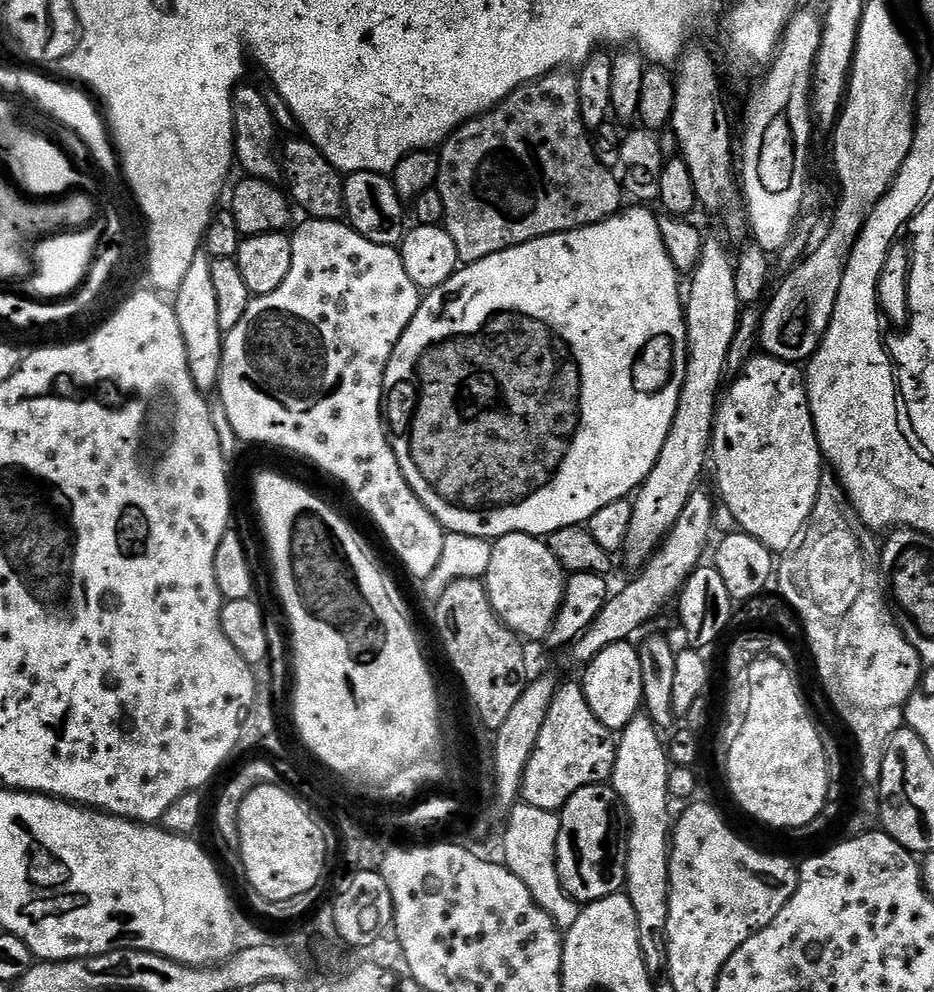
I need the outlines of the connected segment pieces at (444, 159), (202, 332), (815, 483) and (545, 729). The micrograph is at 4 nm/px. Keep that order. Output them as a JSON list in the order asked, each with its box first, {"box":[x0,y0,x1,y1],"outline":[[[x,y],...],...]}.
[{"box":[438,70,622,265],"outline":[[[561,70],[551,72],[548,76],[543,76],[537,80],[531,80],[524,84],[516,92],[512,92],[496,105],[490,112],[482,116],[475,116],[473,120],[468,120],[461,128],[449,135],[442,145],[440,158],[440,178],[438,190],[442,194],[442,206],[444,207],[443,227],[454,238],[454,246],[458,246],[458,258],[461,265],[473,264],[482,258],[490,258],[490,254],[498,254],[502,250],[510,250],[514,246],[522,246],[531,240],[537,240],[543,236],[553,236],[559,232],[569,232],[585,228],[591,224],[602,222],[606,218],[615,216],[621,211],[620,196],[622,197],[622,184],[617,173],[612,173],[602,161],[596,157],[596,152],[592,149],[592,140],[589,129],[585,128],[582,122],[582,110],[578,106],[578,86],[576,76],[571,71]]]},{"box":[174,254,225,393],"outline":[[[198,254],[182,278],[182,286],[174,294],[174,307],[178,318],[178,330],[182,330],[182,342],[186,342],[186,358],[190,366],[190,378],[200,392],[211,393],[220,383],[220,367],[224,353],[225,332],[218,326],[218,302],[207,255]]]},{"box":[710,354,826,554],"outline":[[[756,354],[731,383],[723,389],[712,427],[710,464],[716,467],[719,499],[734,514],[739,531],[758,538],[774,554],[784,554],[808,525],[820,480],[826,474],[810,414],[806,376],[797,365]]]},{"box":[520,683,617,813],"outline":[[[561,683],[554,694],[554,702],[550,702],[546,722],[542,722],[542,731],[528,759],[524,777],[520,779],[523,803],[559,813],[582,786],[611,781],[617,743],[614,733],[594,718],[594,710],[590,710],[590,702],[586,702],[583,687],[579,683]]]}]

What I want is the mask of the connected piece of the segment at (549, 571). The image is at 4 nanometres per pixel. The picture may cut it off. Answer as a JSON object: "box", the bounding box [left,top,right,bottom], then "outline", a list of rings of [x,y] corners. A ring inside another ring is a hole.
{"box":[482,532,565,641],"outline":[[[515,532],[493,543],[490,566],[482,577],[482,583],[488,590],[493,610],[509,630],[525,641],[543,641],[551,632],[560,609],[565,579],[564,567],[554,554],[550,554],[547,539]]]}

